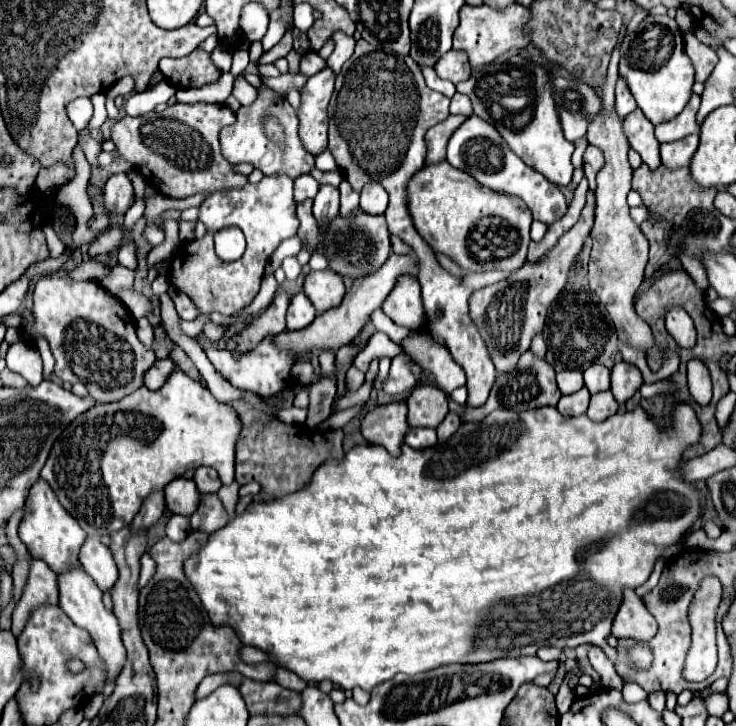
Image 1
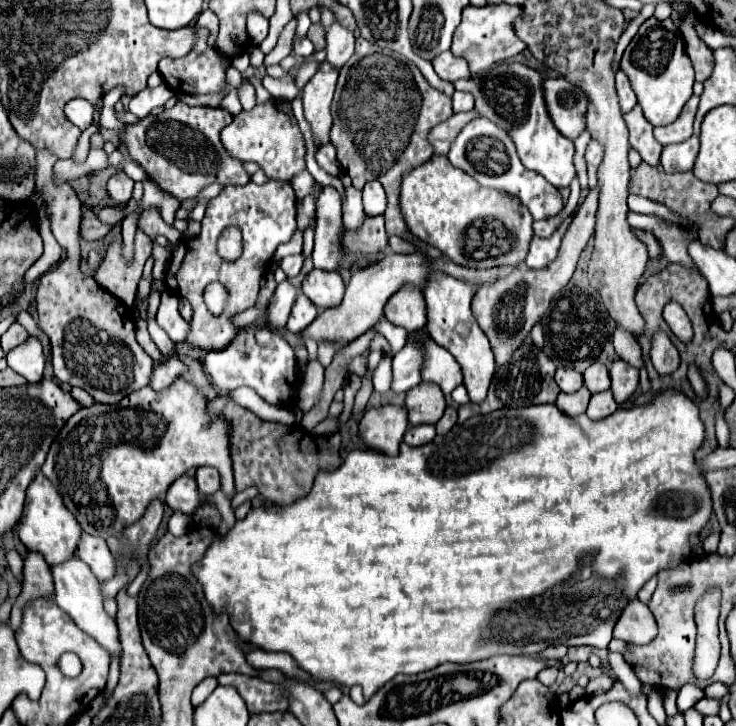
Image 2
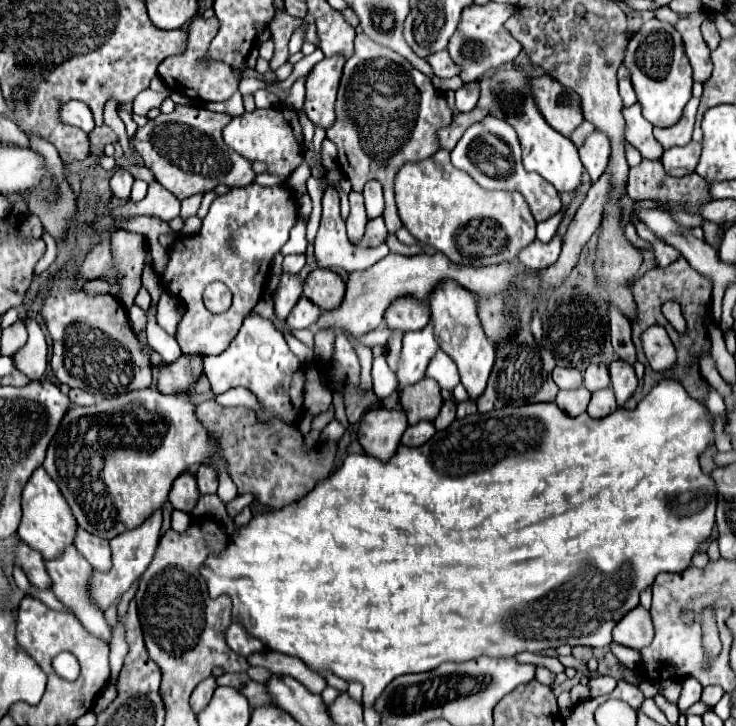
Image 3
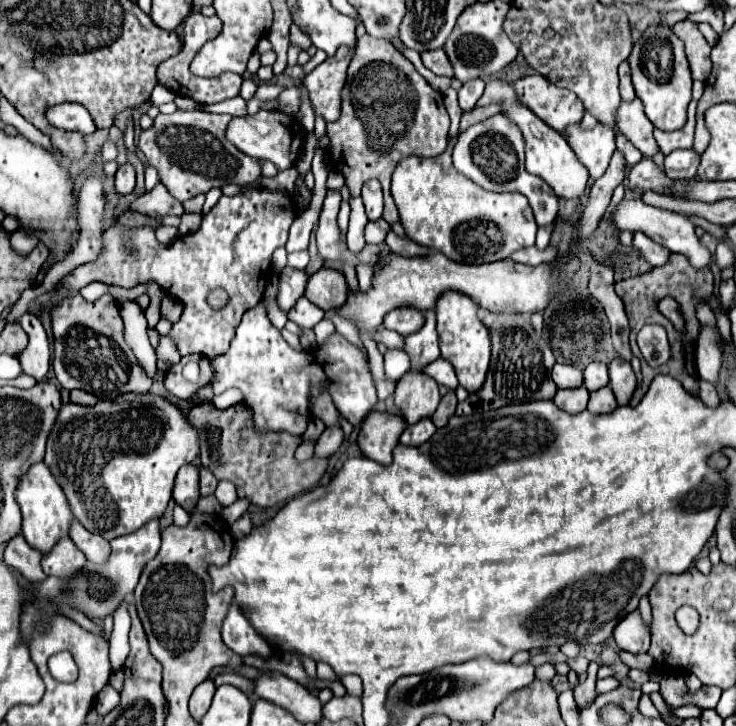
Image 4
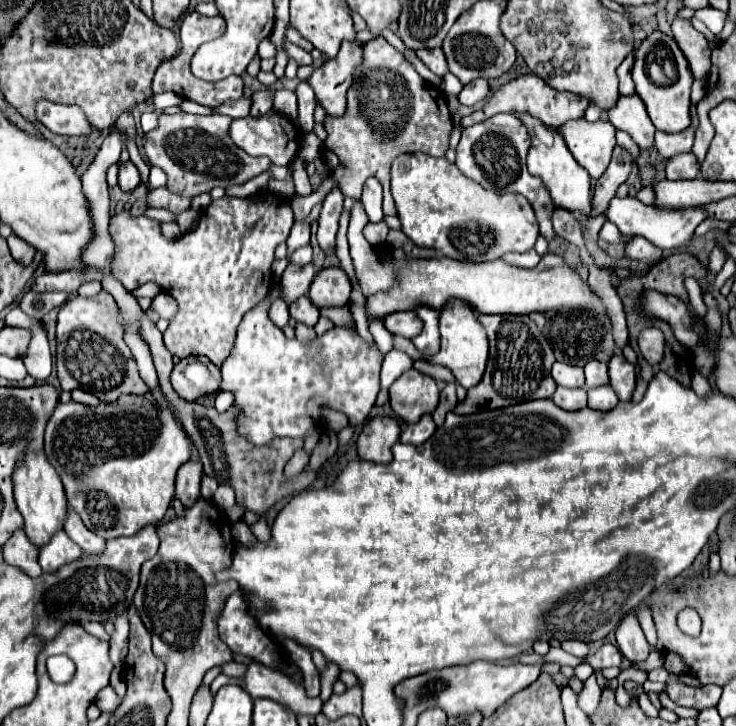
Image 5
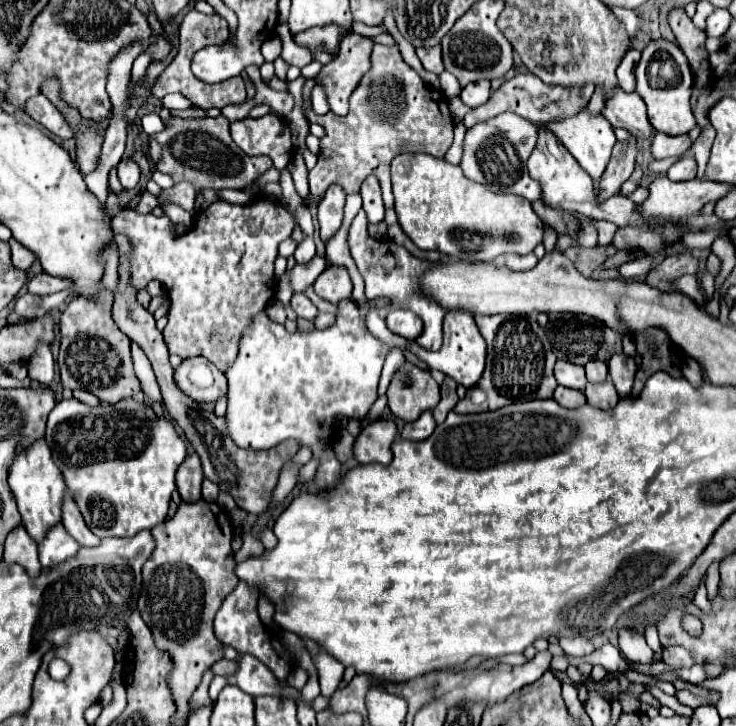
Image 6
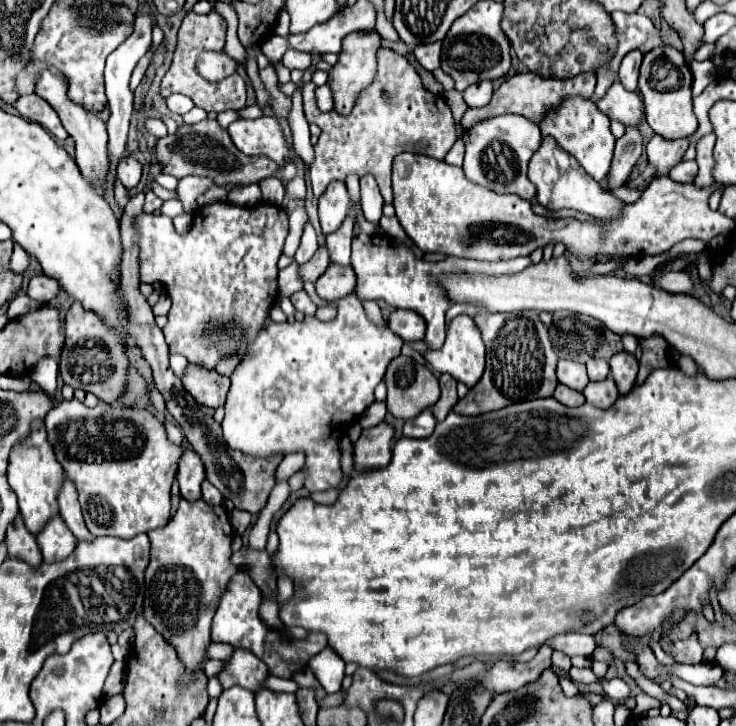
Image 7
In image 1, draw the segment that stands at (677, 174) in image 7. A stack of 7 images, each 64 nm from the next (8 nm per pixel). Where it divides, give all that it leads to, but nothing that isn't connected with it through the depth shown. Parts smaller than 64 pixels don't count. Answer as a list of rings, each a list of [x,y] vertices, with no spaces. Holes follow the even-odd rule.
[[[698,134],[686,136],[684,140],[674,140],[674,142],[668,142],[668,144],[660,144],[662,164],[668,166],[668,168],[688,166],[696,148],[698,148]]]

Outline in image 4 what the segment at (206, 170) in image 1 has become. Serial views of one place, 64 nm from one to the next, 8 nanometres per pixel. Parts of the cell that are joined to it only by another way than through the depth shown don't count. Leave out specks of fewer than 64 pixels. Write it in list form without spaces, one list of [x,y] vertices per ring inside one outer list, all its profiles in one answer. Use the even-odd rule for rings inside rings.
[[[176,110],[170,116],[158,114],[154,118],[154,124],[148,130],[142,130],[138,148],[146,156],[148,166],[154,166],[158,170],[160,182],[180,202],[194,198],[196,194],[206,194],[210,188],[222,188],[224,184],[246,186],[260,178],[260,160],[254,160],[254,158],[238,152],[236,146],[228,144],[224,132],[226,132],[226,126],[230,120],[232,120],[232,116],[228,116],[228,114],[210,114],[206,110]]]

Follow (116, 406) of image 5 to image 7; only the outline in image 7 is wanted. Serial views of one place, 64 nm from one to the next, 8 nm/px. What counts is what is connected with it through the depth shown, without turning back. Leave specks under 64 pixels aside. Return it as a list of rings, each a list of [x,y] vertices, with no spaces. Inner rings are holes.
[[[72,398],[72,400],[62,400],[58,406],[54,406],[48,416],[46,416],[46,432],[48,432],[48,442],[52,444],[54,448],[54,454],[56,454],[56,460],[62,464],[66,476],[76,484],[76,490],[78,490],[78,500],[80,500],[80,506],[82,506],[82,514],[84,514],[84,520],[86,520],[86,526],[88,530],[94,534],[94,536],[118,536],[118,538],[134,538],[136,534],[140,532],[150,532],[154,528],[160,528],[160,526],[166,526],[168,520],[170,520],[170,486],[174,482],[174,476],[176,476],[176,468],[178,468],[178,462],[180,462],[180,456],[182,456],[182,446],[174,444],[168,440],[166,436],[166,428],[162,422],[158,422],[158,418],[146,410],[146,408],[124,408],[124,406],[112,406],[112,404],[104,404],[100,402],[96,408],[88,408],[84,406],[80,400]]]

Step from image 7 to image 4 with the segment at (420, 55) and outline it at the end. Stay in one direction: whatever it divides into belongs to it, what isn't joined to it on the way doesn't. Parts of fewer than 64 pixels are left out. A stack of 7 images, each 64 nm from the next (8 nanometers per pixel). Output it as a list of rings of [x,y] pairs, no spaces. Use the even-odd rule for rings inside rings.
[[[428,50],[428,52],[424,52],[422,62],[424,62],[424,66],[428,70],[432,70],[438,76],[450,76],[450,78],[454,76],[452,64],[450,64],[450,60],[448,60],[444,50]]]

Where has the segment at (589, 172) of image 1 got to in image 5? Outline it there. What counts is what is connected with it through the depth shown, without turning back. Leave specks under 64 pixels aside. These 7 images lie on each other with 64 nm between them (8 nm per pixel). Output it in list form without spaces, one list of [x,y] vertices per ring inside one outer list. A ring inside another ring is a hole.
[[[580,118],[568,120],[560,128],[560,134],[578,164],[586,168],[594,180],[598,180],[610,164],[610,156],[616,146],[616,128],[612,128],[608,120],[586,122]]]

